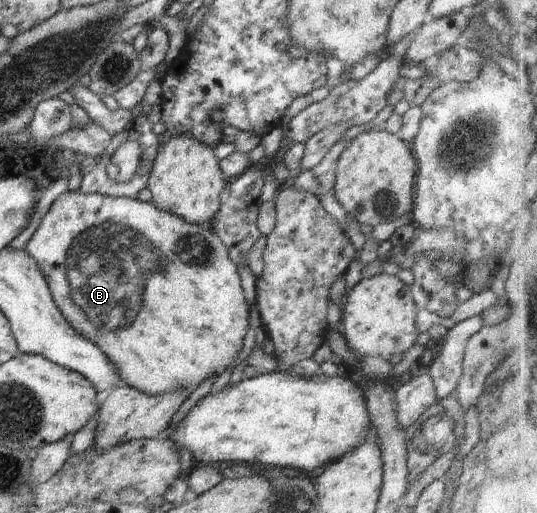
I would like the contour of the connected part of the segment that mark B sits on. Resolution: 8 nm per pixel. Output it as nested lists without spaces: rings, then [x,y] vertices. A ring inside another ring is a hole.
[[[79,189],[68,191],[61,202],[59,202],[59,199],[54,201],[24,250],[37,262],[38,268],[50,289],[51,297],[57,303],[60,312],[73,325],[80,336],[93,342],[113,362],[123,385],[128,385],[149,395],[161,395],[178,389],[185,389],[191,394],[204,380],[216,379],[222,372],[232,368],[236,356],[242,350],[244,336],[246,336],[249,325],[249,304],[246,303],[235,262],[230,258],[225,244],[210,229],[209,225],[186,222],[176,215],[160,211],[152,202],[143,202],[137,198],[128,197],[112,198],[100,193],[86,194]],[[154,250],[158,250],[162,254],[162,260],[166,262],[166,268],[162,272],[154,272],[154,270],[162,268],[162,260],[158,260],[158,252],[154,252]],[[146,272],[154,272],[154,278],[148,276],[148,280],[142,286],[146,286],[150,280],[154,280],[152,292],[150,292],[150,284],[146,288],[138,286],[138,280]]]

